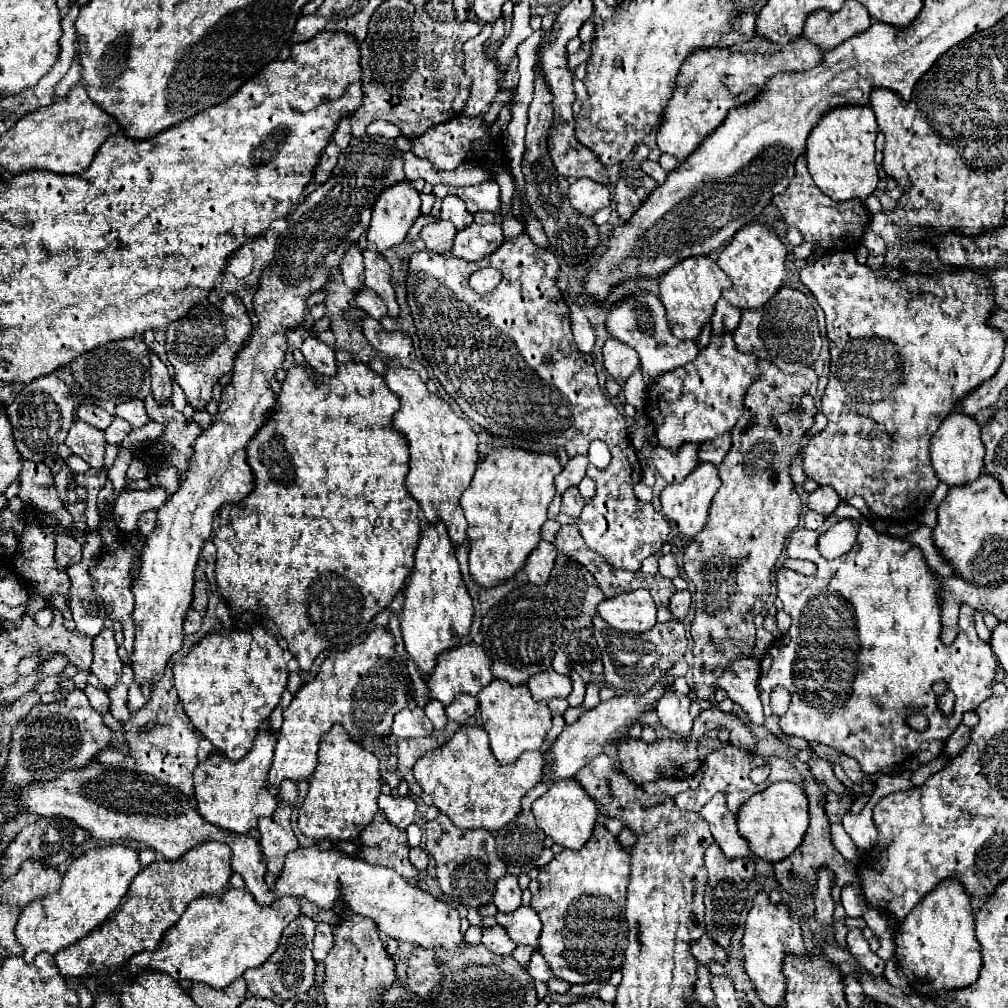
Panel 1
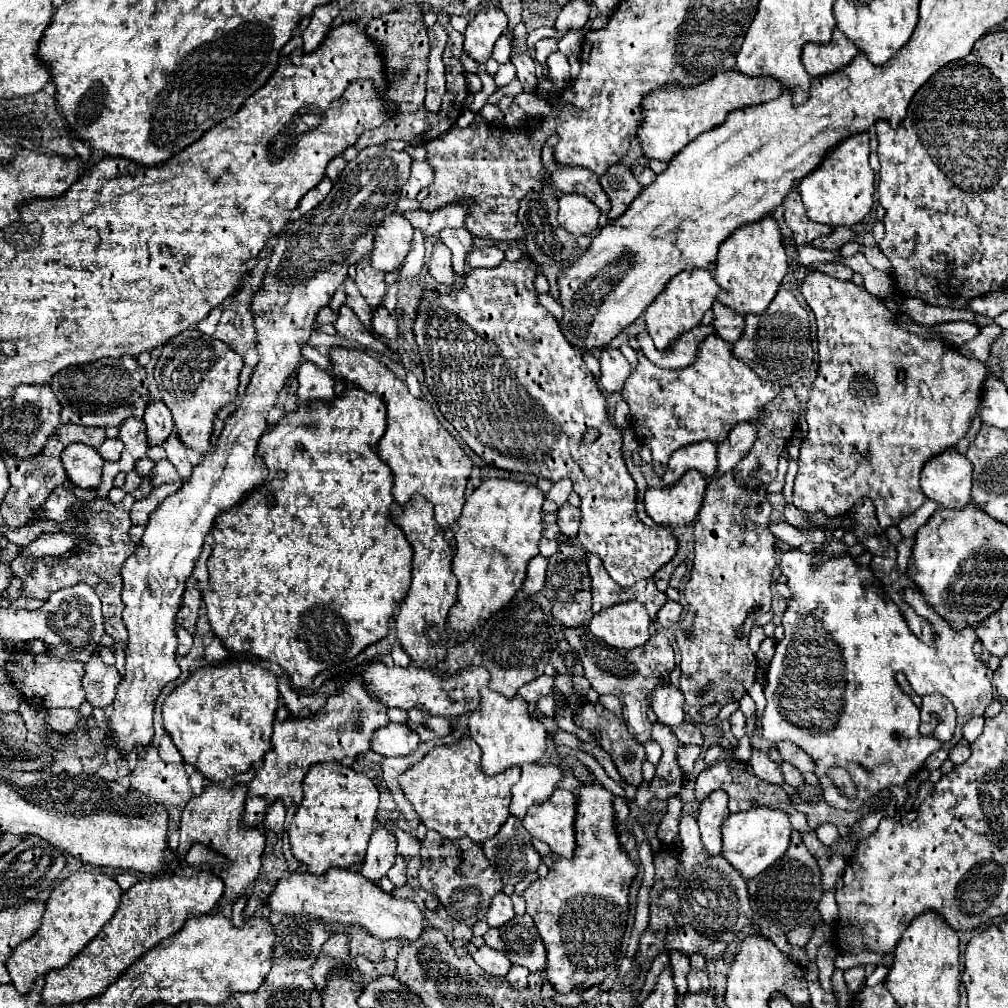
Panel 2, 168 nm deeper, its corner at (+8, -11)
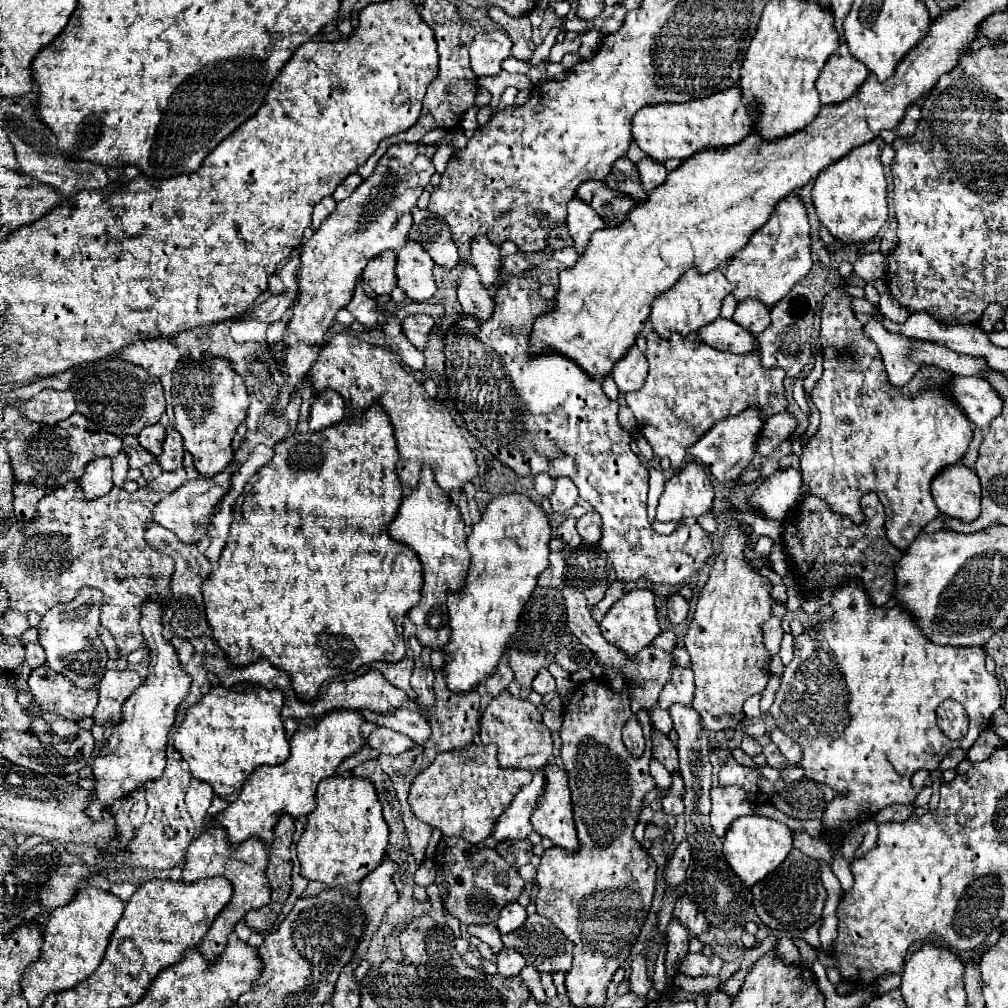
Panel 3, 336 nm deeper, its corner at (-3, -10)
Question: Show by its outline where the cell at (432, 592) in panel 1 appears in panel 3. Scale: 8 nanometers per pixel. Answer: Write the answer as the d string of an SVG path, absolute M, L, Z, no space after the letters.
M425 467L421 471L419 485L411 491L411 495L403 497L401 507L395 519L389 523L389 535L401 543L409 543L409 547L417 553L423 565L423 593L419 605L409 611L409 619L417 625L415 637L423 647L431 651L443 651L445 643L449 643L451 627L447 617L447 591L457 593L465 583L465 571L469 571L469 551L465 547L465 525L457 505L445 495L445 491L435 483L433 471Z

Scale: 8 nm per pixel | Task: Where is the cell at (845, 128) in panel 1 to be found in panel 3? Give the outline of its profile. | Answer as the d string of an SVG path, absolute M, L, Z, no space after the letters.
M880 137L849 151L835 165L821 171L817 177L811 199L819 221L829 229L829 233L845 243L871 241L879 229L889 219L887 209L887 181L881 164L880 154L884 146Z

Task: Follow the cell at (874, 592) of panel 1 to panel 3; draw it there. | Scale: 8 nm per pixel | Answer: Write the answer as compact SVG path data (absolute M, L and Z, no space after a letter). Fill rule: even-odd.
M857 583L835 591L831 607L833 615L829 621L819 619L813 629L795 637L795 657L783 671L783 683L771 705L771 715L777 727L801 745L803 759L799 765L805 769L807 779L825 783L839 793L847 789L847 795L837 795L827 805L823 827L825 831L849 833L887 805L913 803L917 793L911 789L911 775L919 769L935 771L943 757L957 747L967 751L979 733L989 727L993 713L1003 707L1003 695L997 677L985 669L983 647L931 643L905 607L873 607ZM945 699L959 701L969 715L969 735L959 741L947 739L937 727L935 709Z

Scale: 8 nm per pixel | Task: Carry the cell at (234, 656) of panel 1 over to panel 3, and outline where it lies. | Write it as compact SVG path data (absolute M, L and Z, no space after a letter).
M211 687L201 701L185 711L181 725L173 733L173 745L195 779L207 781L219 797L235 795L259 765L279 765L289 757L281 721L283 703L285 697L277 689Z

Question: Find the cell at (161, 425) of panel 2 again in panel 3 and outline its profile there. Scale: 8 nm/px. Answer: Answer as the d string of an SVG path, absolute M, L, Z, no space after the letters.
M167 429L167 437L163 443L163 451L157 457L157 461L161 463L161 467L165 471L177 469L181 467L181 459L183 459L183 443L181 443L181 435L177 435L177 429Z

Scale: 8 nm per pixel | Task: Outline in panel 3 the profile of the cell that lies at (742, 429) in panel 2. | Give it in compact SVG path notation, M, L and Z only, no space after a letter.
M779 413L765 419L765 431L761 431L761 439L757 439L757 457L767 457L773 449L783 443L795 429L795 419L789 413Z

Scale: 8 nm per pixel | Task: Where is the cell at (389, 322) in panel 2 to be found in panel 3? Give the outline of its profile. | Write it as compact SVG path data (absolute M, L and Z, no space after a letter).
M415 313L415 315L407 315L401 323L403 335L409 339L409 343L413 343L417 349L425 349L427 347L427 333L433 329L435 321L433 317L425 315L425 313Z

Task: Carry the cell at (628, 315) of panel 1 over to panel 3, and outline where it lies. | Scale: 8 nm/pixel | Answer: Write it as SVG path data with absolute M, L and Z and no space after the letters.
M717 317L713 323L703 327L701 331L709 331L709 345L721 351L731 353L749 353L757 349L757 339L743 327L739 327L733 319Z

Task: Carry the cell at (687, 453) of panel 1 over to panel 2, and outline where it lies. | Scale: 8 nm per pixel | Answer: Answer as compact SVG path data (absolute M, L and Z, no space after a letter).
M702 440L702 442L680 448L678 452L674 452L670 456L668 470L662 476L664 486L678 482L682 478L682 474L686 474L688 470L698 470L700 474L714 478L714 474L718 470L716 454L718 454L718 442L710 442L710 440Z

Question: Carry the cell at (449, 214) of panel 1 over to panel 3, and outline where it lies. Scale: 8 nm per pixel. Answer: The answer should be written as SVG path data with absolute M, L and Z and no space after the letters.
M477 237L471 243L471 263L477 269L481 283L485 287L495 285L499 281L499 267L501 267L501 255L499 247L493 245L487 237Z

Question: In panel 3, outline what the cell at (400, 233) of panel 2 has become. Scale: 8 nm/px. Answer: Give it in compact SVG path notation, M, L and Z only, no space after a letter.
M409 239L407 245L397 251L397 287L401 287L409 299L429 299L435 293L433 267L435 263L429 253Z

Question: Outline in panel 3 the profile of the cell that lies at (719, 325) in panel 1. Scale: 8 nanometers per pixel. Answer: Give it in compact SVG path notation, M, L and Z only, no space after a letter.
M745 299L739 301L733 321L741 327L745 327L749 333L759 335L761 331L765 331L771 323L769 319L769 309L765 309L763 303L759 303L757 299Z

